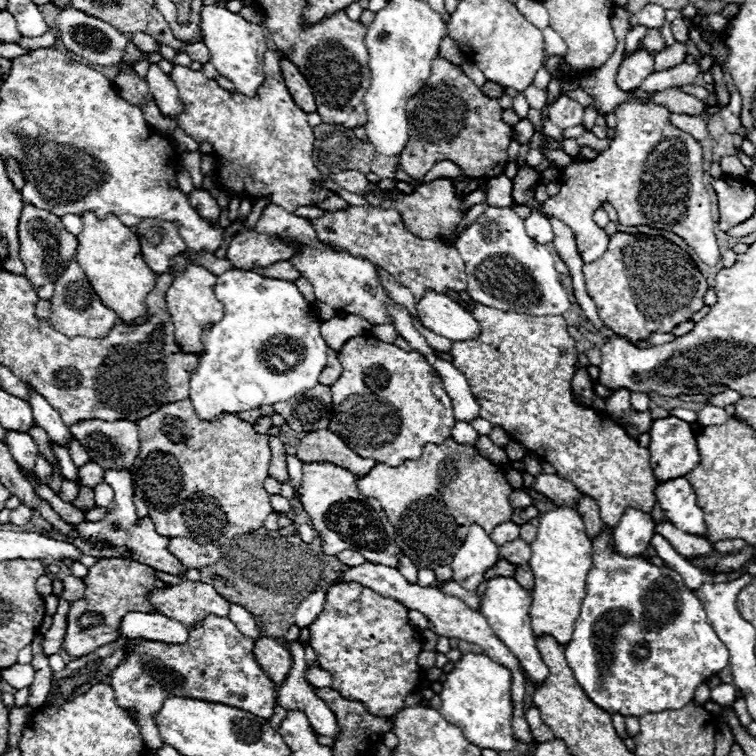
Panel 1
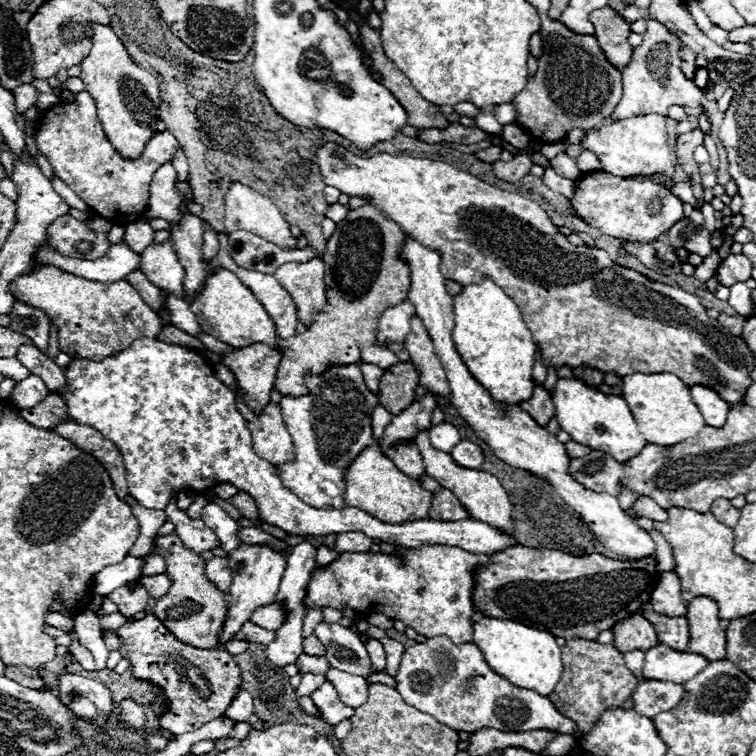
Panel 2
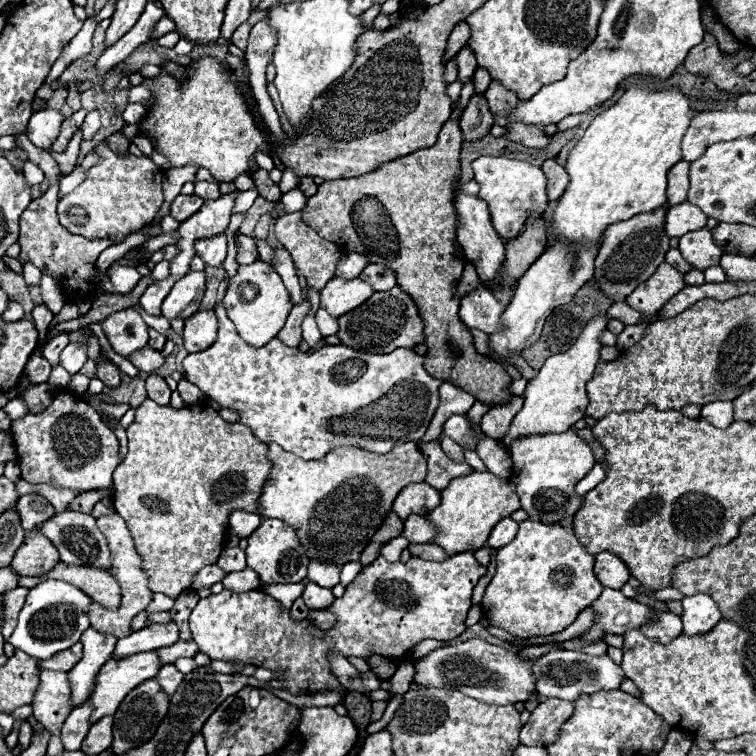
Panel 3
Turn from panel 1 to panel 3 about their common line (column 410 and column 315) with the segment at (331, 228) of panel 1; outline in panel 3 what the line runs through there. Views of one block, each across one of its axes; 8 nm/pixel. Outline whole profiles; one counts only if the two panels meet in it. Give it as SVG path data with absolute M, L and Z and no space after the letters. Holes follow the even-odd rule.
M292 212L292 214L286 214L286 216L280 216L274 224L274 232L276 232L276 238L282 242L282 246L290 252L296 268L300 270L300 274L306 278L306 284L314 290L322 290L324 284L334 276L334 270L336 270L336 264L342 256L340 248L328 240L322 240L308 224L302 222L302 212Z

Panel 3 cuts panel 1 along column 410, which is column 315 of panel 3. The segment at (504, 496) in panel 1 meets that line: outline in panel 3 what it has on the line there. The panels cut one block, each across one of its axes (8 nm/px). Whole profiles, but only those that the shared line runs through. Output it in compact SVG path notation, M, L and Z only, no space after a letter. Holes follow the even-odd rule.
M270 442L266 456L272 462L272 470L258 498L260 518L282 520L286 526L292 526L296 530L302 546L310 546L312 550L318 550L308 554L312 560L328 560L328 564L340 564L340 566L346 562L360 560L362 548L370 542L378 526L384 522L400 490L412 482L424 482L426 476L426 460L416 442L400 444L392 448L388 454L374 454L360 448L340 448L326 454L320 460L302 460L292 452L282 450L276 442Z

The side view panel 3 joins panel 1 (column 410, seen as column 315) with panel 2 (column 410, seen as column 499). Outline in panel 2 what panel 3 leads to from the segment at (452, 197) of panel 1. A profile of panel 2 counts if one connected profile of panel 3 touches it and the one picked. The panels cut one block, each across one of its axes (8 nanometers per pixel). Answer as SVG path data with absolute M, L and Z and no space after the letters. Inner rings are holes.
M400 362L388 370L380 380L380 404L392 414L400 414L414 402L414 390L418 386L420 374L412 362Z

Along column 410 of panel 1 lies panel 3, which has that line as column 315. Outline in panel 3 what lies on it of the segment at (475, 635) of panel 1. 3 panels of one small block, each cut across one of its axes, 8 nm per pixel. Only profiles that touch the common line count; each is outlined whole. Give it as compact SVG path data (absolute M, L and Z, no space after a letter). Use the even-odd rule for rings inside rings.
M310 582L302 594L302 600L310 610L324 610L334 602L334 594L330 588L322 588L322 586Z

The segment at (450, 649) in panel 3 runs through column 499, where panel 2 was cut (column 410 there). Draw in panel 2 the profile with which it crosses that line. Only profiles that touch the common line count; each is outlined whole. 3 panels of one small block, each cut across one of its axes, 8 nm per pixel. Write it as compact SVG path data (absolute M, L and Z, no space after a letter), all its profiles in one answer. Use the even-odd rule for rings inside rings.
M446 636L428 638L404 650L398 674L394 676L396 690L408 704L428 712L442 724L464 732L480 728L496 728L506 732L530 732L554 728L560 732L574 732L574 722L564 718L550 698L526 688L516 688L500 674L490 670L476 644L454 644Z

